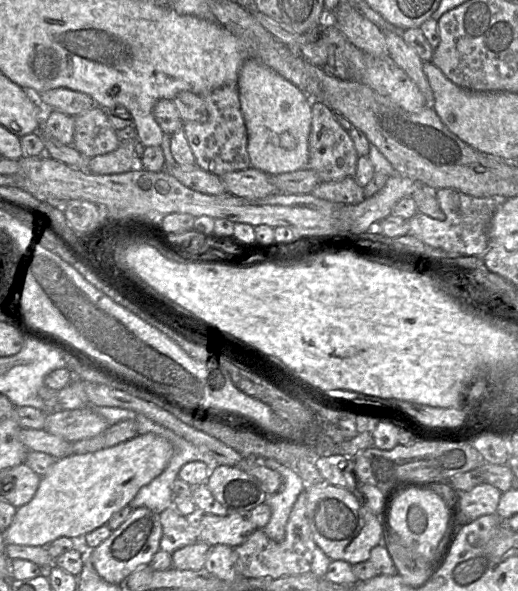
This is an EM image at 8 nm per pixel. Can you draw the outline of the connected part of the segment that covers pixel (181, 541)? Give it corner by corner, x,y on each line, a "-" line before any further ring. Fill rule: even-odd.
171,507
159,513
162,525
160,549
173,554
174,551
196,543
197,528

